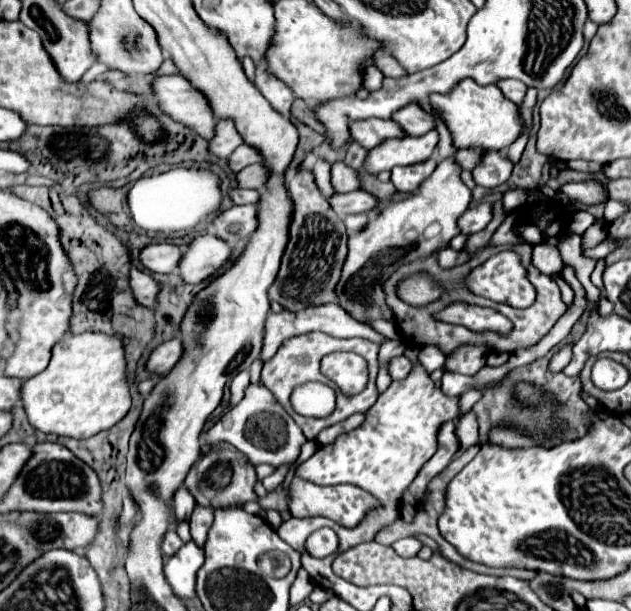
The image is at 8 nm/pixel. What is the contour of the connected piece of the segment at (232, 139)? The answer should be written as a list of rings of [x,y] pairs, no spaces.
[[[219,119],[217,123],[217,133],[209,143],[209,151],[217,157],[229,157],[239,145],[243,143],[243,137],[235,129],[233,119]]]

